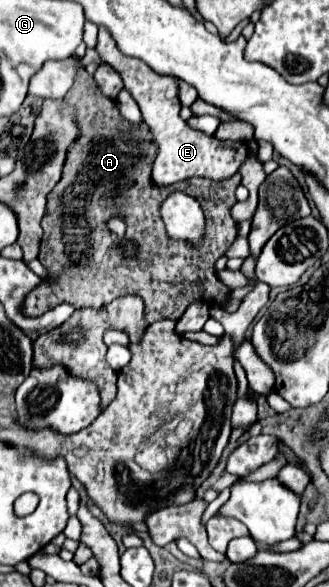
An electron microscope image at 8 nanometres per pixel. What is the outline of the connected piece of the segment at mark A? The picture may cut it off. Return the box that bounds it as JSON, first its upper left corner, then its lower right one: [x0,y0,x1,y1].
[21,68,241,324]

